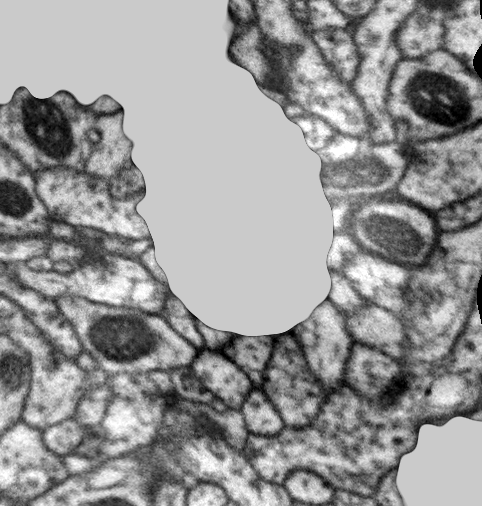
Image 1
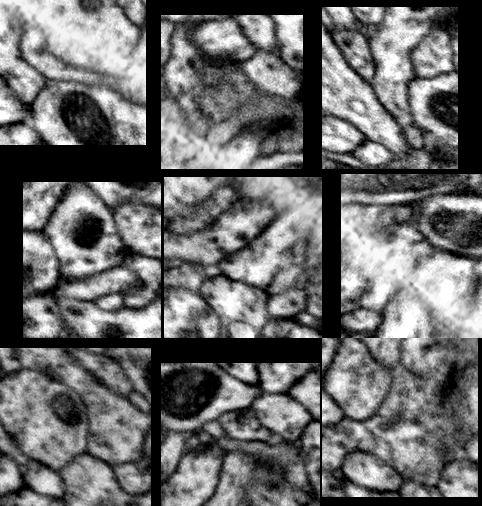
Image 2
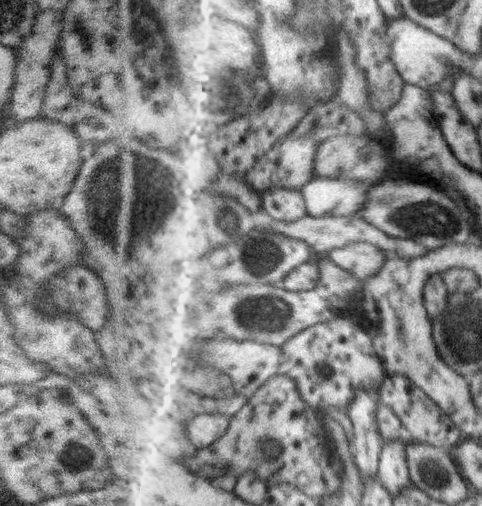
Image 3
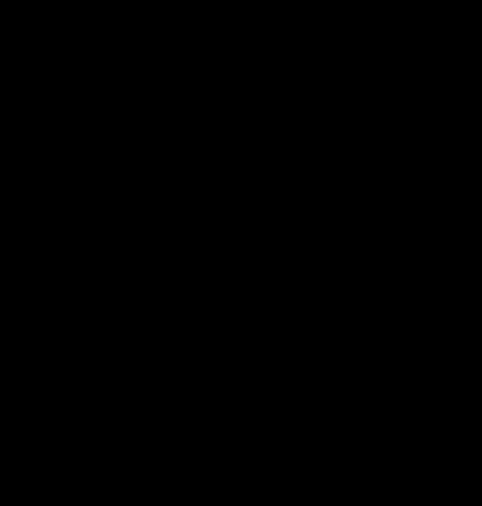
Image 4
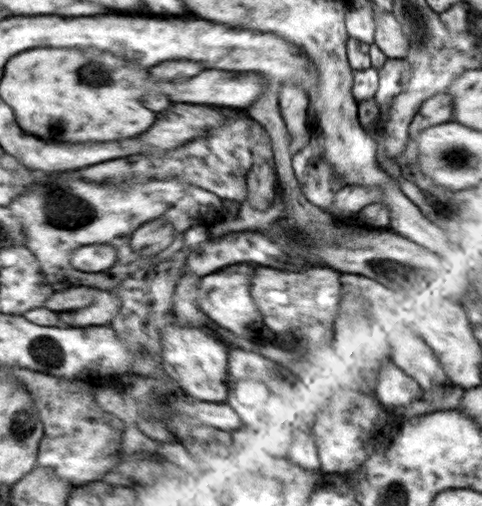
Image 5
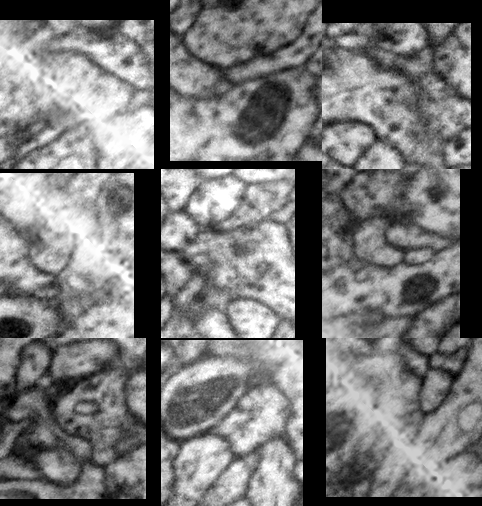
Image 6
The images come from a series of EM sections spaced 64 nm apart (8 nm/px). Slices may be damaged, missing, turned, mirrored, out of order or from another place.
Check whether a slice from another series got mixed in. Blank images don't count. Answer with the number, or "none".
3

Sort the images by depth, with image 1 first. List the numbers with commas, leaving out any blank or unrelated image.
1, 2, 6, 5

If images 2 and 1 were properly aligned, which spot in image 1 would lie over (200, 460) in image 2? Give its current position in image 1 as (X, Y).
(139, 406)

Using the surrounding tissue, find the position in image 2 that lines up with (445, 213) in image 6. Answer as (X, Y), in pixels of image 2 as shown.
(79, 259)

